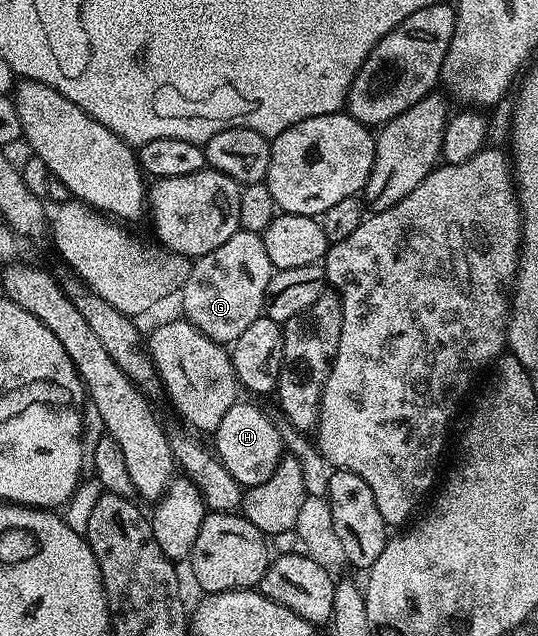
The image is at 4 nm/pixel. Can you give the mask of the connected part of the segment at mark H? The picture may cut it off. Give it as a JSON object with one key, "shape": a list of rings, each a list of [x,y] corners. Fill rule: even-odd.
{"shape":[[[245,400],[235,402],[232,408],[228,408],[228,412],[224,412],[224,420],[220,420],[220,424],[212,431],[212,438],[214,438],[213,452],[217,454],[218,459],[224,464],[224,468],[228,468],[228,472],[232,472],[232,476],[243,488],[264,484],[264,480],[268,480],[268,476],[272,476],[272,472],[276,472],[278,461],[284,457],[282,437],[275,419],[270,419],[260,407],[253,406],[252,403],[245,402]]]}

